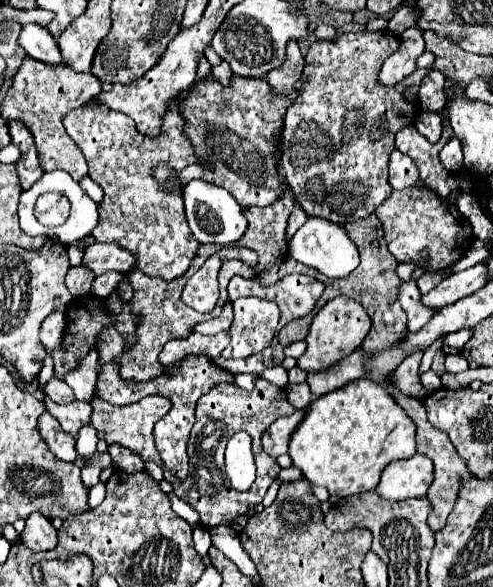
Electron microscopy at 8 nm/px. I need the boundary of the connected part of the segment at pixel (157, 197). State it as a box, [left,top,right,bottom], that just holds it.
[63,84,213,282]

